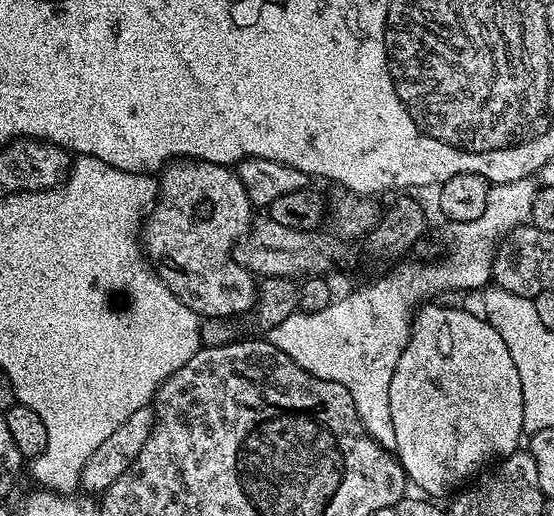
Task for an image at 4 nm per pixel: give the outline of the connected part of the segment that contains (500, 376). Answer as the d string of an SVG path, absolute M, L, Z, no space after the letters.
M442 305L442 315L430 315L430 319L417 319L422 327L413 326L410 339L406 342L404 353L400 353L400 361L392 373L392 385L388 389L388 401L392 413L392 429L396 433L396 445L393 450L396 458L406 471L407 480L420 487L425 496L432 499L442 497L456 490L468 477L478 472L480 467L492 460L503 459L517 451L520 437L524 434L523 425L523 389L520 385L520 373L516 373L516 361L512 361L512 353L508 345L504 345L504 337L492 329L492 325L480 317L472 317L472 313L461 309L451 309Z

